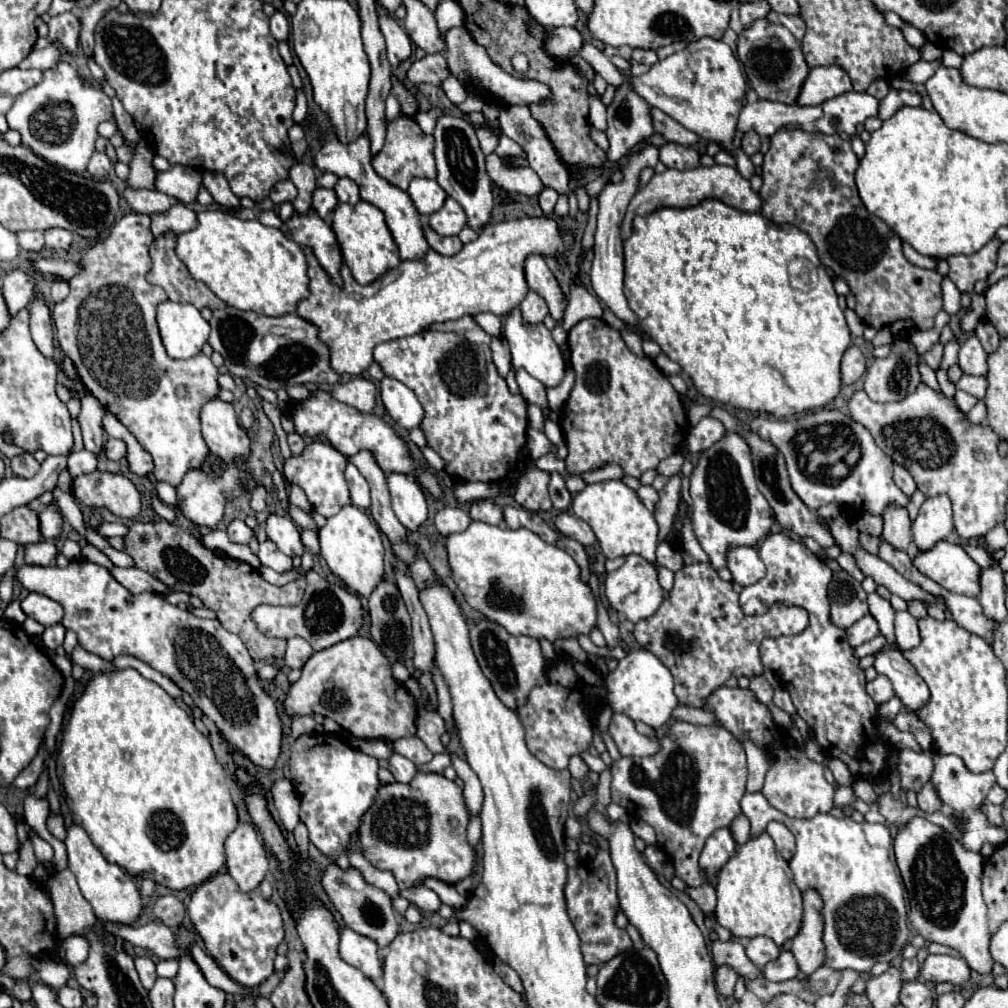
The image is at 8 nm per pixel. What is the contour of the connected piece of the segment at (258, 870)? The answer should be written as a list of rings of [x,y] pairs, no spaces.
[[[238,824],[226,840],[228,874],[238,882],[242,892],[254,890],[270,870],[270,854],[254,824]]]

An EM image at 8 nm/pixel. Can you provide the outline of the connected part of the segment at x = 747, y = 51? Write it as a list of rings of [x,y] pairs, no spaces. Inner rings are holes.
[[[758,18],[752,26],[744,28],[738,36],[738,58],[746,68],[750,86],[758,92],[762,100],[778,100],[784,104],[794,104],[802,82],[806,80],[808,66],[802,54],[800,42],[792,36],[788,28],[782,24],[772,24],[766,18]]]

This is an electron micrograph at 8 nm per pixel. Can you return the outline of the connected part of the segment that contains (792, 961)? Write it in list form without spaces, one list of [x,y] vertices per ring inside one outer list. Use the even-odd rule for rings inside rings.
[[[784,950],[774,962],[768,962],[762,972],[772,982],[784,982],[784,980],[792,980],[792,978],[800,976],[798,962],[796,962],[796,958],[794,958],[794,954],[790,950]]]

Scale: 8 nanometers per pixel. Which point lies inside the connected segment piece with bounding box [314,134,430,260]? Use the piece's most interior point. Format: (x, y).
(352, 159)

